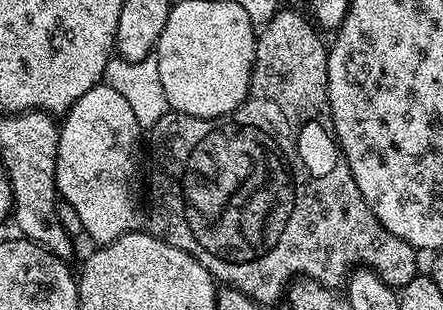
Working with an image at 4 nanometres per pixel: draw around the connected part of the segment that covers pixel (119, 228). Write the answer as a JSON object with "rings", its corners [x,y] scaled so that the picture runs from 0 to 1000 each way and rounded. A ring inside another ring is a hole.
{"rings":[[[237,265],[221,271],[190,316],[181,316],[147,365],[131,416],[131,519],[126,523],[126,587],[131,629],[158,655],[163,681],[176,694],[181,719],[214,777],[214,790],[248,787],[291,748],[309,748],[325,723],[325,594],[312,584],[312,487],[321,477],[325,416],[307,394],[298,342],[280,329],[273,303],[262,303]]]}

